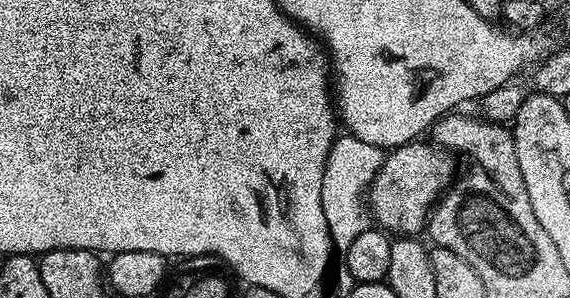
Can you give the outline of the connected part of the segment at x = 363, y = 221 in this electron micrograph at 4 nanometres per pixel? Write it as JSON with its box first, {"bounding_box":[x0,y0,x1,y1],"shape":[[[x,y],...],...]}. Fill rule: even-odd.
{"bounding_box":[320,134,386,250],"shape":[[[349,134],[339,135],[328,150],[324,166],[324,178],[320,186],[320,202],[324,206],[324,218],[330,230],[333,247],[345,250],[356,242],[359,234],[371,227],[372,213],[368,207],[368,189],[376,178],[386,152],[372,142],[360,142],[360,138]]]}

